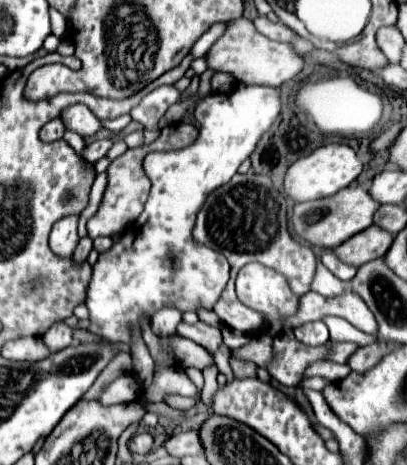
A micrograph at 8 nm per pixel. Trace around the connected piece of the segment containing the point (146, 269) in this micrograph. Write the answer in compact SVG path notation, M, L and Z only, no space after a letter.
M243 85L229 93L209 93L195 105L193 112L195 121L199 123L199 137L195 139L195 143L179 151L171 151L173 155L153 151L145 157L143 169L153 187L145 203L145 211L139 217L139 225L127 229L121 237L117 237L113 247L101 253L97 263L93 265L93 275L85 299L91 321L91 325L87 327L89 333L107 341L131 343L129 325L139 325L141 315L153 315L163 305L175 305L181 311L195 311L197 307L211 309L217 303L221 291L229 281L229 263L221 253L205 245L197 245L191 237L191 229L195 225L197 211L205 203L205 197L219 185L225 185L237 173L237 167L255 151L257 139L261 139L263 133L273 127L279 113L281 93L275 87Z

